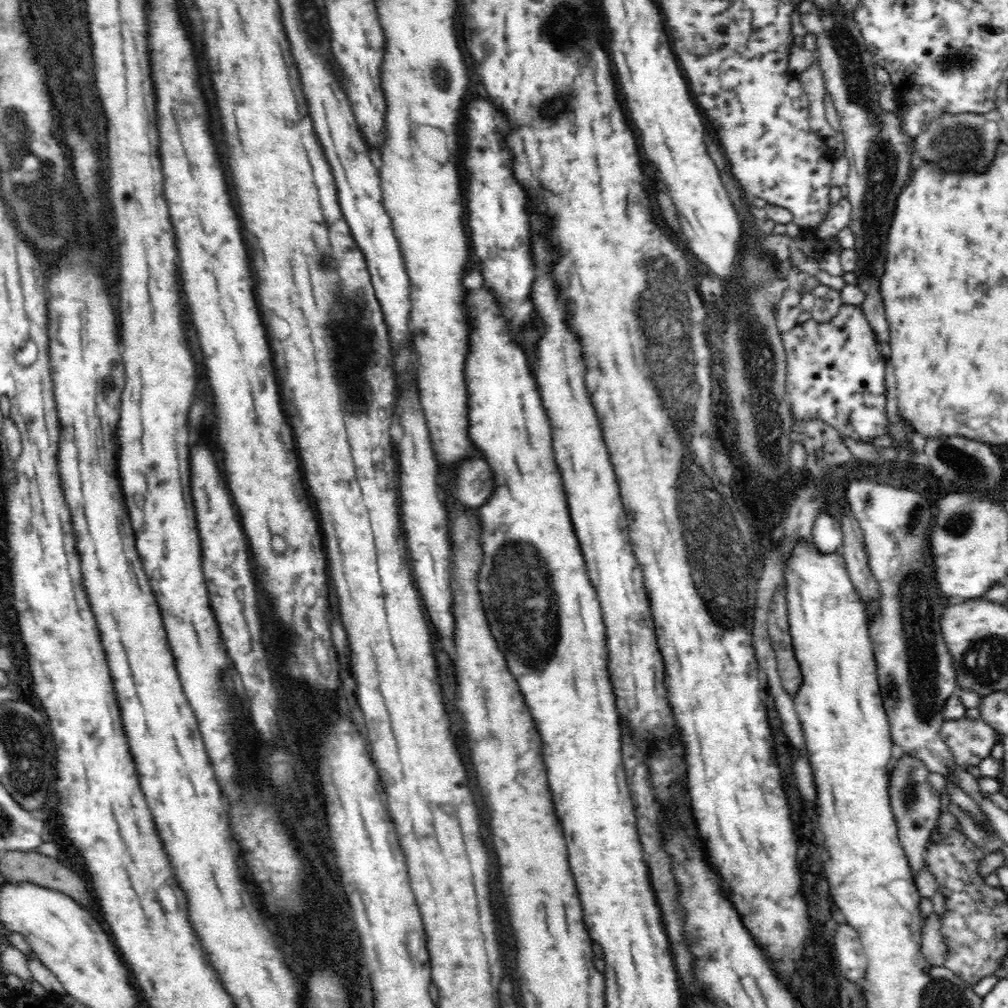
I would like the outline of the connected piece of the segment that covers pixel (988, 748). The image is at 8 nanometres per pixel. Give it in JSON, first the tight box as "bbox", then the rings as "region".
{"bbox":[941,719,996,772],"region":[[[983,719],[944,721],[941,726],[941,740],[952,752],[956,766],[968,772],[969,767],[978,767],[982,760],[992,757],[996,745],[994,729]]]}

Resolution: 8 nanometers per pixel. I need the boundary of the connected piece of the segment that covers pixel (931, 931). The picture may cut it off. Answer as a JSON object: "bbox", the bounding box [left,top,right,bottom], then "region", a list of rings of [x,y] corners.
{"bbox":[921,913,947,967],"region":[[[932,913],[923,921],[921,934],[921,951],[933,967],[944,967],[947,946],[941,933],[941,917]]]}

